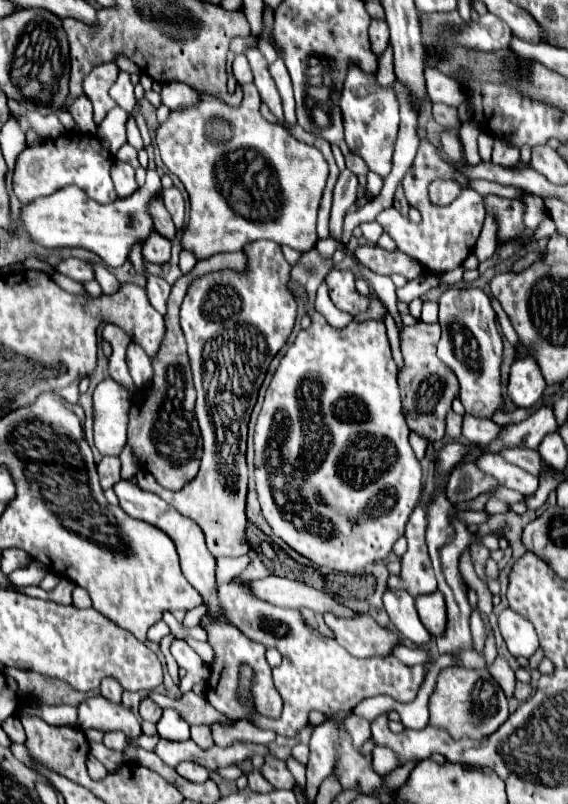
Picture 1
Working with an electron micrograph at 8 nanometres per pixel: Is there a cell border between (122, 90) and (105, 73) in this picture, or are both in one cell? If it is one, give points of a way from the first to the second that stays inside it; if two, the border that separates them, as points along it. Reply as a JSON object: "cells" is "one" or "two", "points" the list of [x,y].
{"cells":"two","points":[[117,105],[116,101],[110,96],[109,91],[110,88],[114,85],[114,82],[116,82],[116,80],[118,79],[119,71]]}

